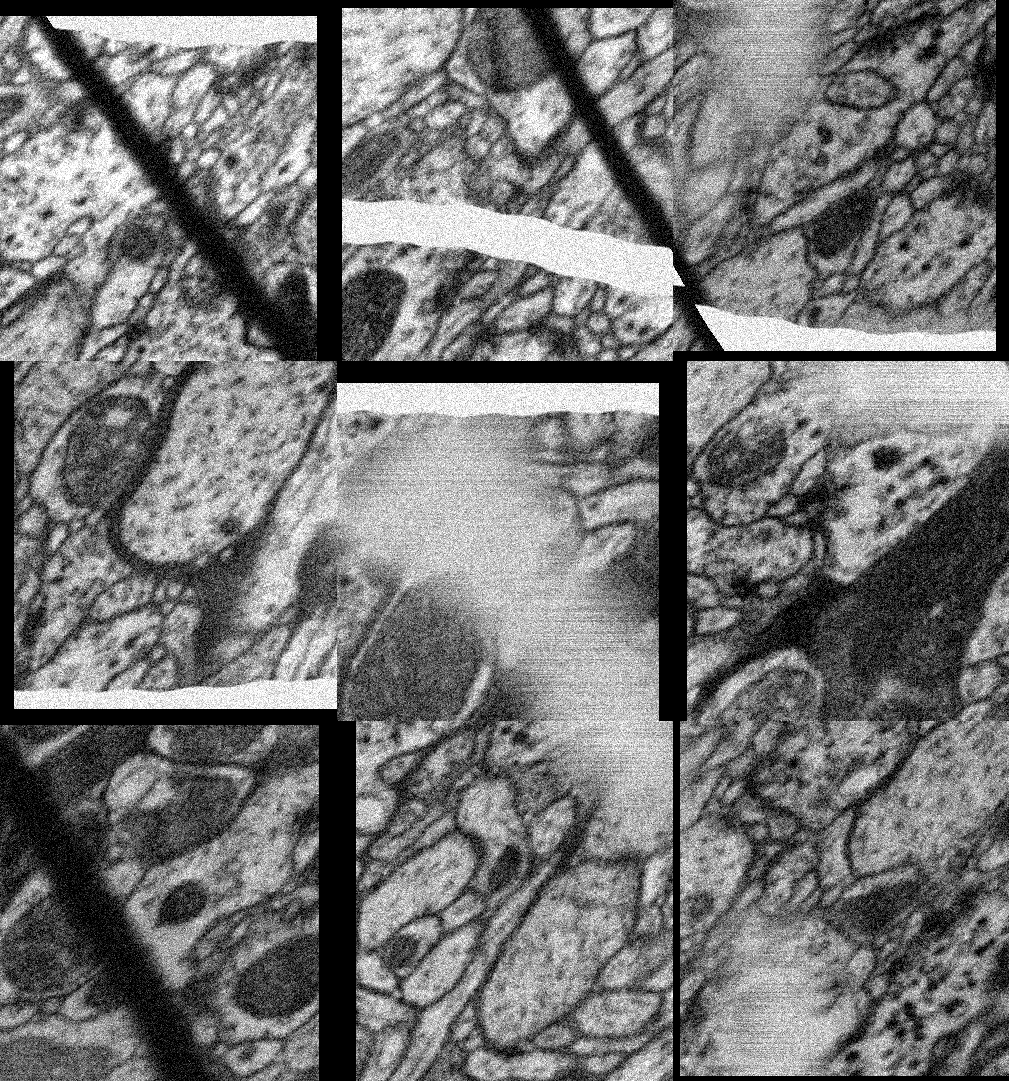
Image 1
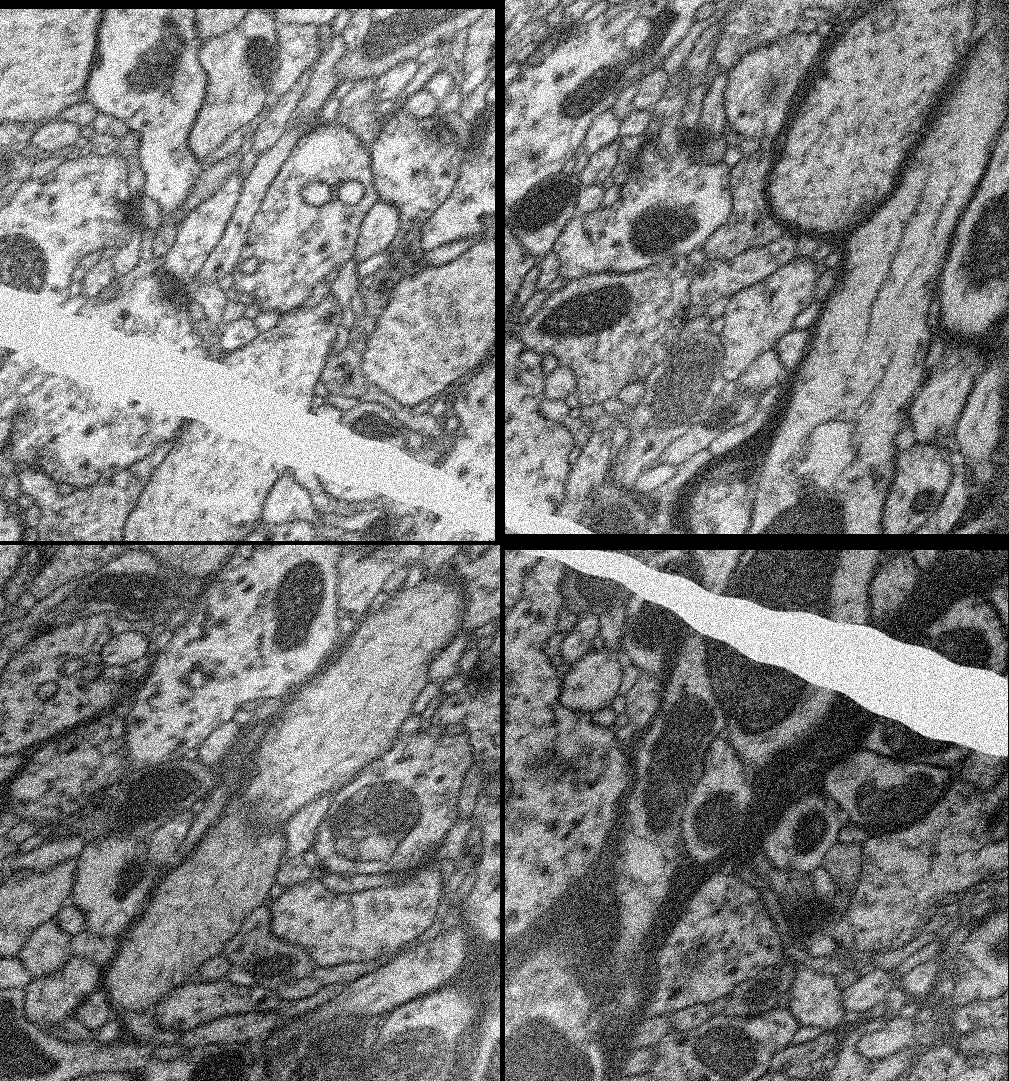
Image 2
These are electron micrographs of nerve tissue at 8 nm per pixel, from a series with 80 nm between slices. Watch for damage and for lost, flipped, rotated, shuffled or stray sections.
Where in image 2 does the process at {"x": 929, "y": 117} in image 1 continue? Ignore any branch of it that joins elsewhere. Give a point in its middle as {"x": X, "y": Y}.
{"x": 604, "y": 128}

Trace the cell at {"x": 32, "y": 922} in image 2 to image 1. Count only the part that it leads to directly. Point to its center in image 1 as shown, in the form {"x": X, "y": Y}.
{"x": 428, "y": 882}

